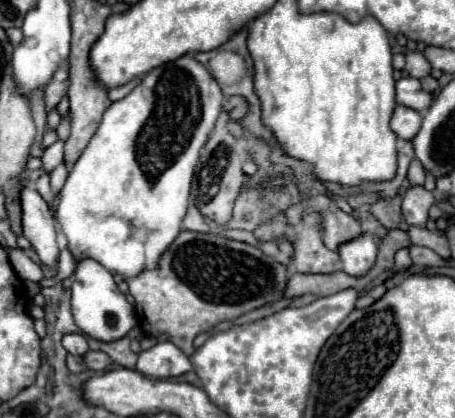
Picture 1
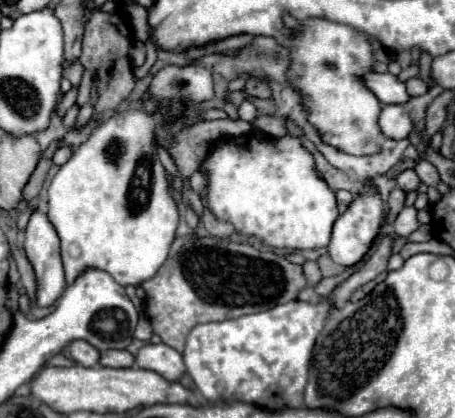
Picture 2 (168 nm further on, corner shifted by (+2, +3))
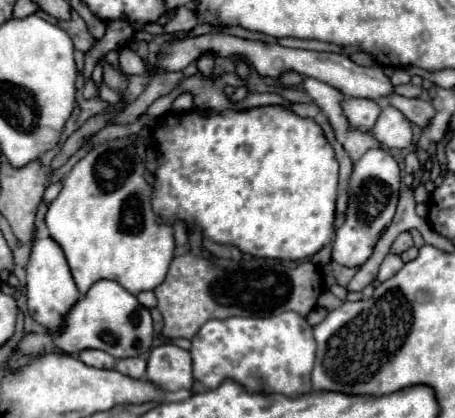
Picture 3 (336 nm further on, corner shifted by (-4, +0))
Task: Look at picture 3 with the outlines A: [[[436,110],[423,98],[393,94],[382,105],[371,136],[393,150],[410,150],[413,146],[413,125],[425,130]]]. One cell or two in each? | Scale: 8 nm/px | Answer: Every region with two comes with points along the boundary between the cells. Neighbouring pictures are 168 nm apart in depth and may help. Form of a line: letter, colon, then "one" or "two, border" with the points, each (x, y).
A: two, border (385, 103), (395, 106), (413, 124)

